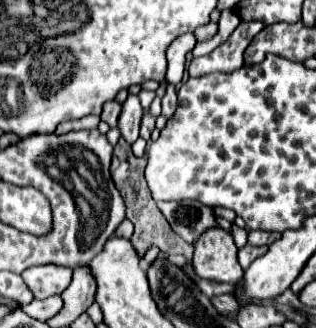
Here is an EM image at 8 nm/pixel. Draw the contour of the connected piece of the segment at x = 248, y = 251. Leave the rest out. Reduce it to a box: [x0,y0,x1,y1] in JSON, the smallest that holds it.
[238,245,268,269]

